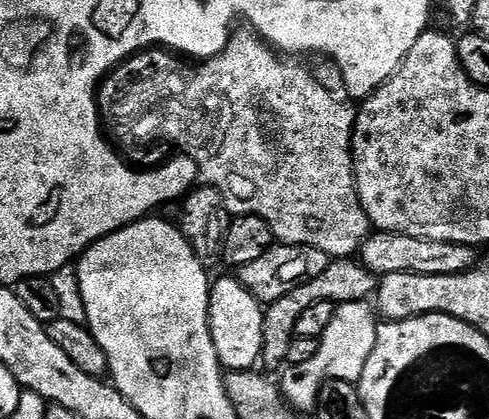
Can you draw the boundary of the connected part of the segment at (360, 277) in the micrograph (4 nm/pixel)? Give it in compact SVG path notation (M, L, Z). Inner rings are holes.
M336 258L326 266L322 274L305 285L298 286L286 294L286 298L278 298L278 302L264 308L262 322L262 364L265 369L279 369L288 359L288 351L293 337L296 336L298 317L314 302L334 302L336 305L349 304L355 300L367 301L375 297L378 287L378 278L356 258Z

